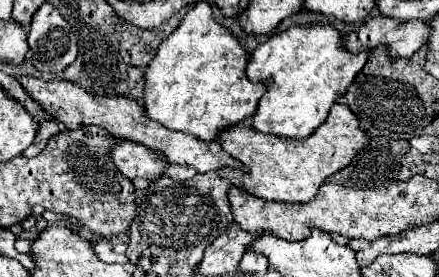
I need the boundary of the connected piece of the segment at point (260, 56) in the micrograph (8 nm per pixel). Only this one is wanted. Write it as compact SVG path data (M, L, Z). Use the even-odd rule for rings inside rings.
M310 25L290 27L262 43L252 53L246 67L250 81L266 85L266 93L258 103L250 127L286 139L310 137L326 121L332 103L346 93L348 85L368 59L368 53L358 53L356 57L344 53L340 41L342 37L332 25Z

